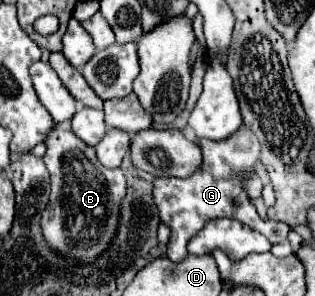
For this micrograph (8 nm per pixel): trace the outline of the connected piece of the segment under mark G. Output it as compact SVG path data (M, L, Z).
M242 126L236 134L232 134L228 142L204 142L204 140L198 142L204 154L204 164L198 170L198 174L192 174L190 178L156 178L154 182L154 198L160 210L160 218L172 228L168 242L168 258L172 258L174 262L186 258L188 240L194 234L198 234L198 230L202 230L206 222L220 216L238 218L242 224L264 234L270 240L270 244L284 242L290 232L290 226L284 222L262 220L256 208L252 206L252 202L248 200L248 196L244 194L240 182L236 182L236 174L240 174L240 170L248 170L248 166L256 170L258 152L260 152L256 136L246 126Z

